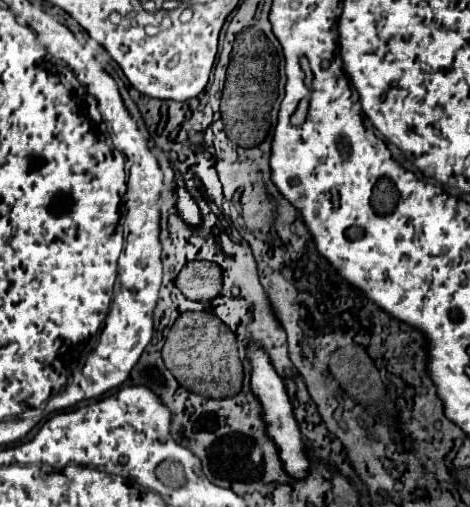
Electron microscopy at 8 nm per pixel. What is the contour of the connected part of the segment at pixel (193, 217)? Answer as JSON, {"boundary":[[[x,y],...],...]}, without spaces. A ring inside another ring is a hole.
{"boundary":[[[176,172],[176,184],[178,184],[178,202],[176,202],[176,208],[178,208],[180,216],[184,218],[186,224],[198,226],[198,224],[200,224],[200,212],[198,212],[198,206],[196,206],[196,202],[192,200],[192,196],[186,192],[186,188],[184,188],[182,178],[180,178],[178,172]]]}

